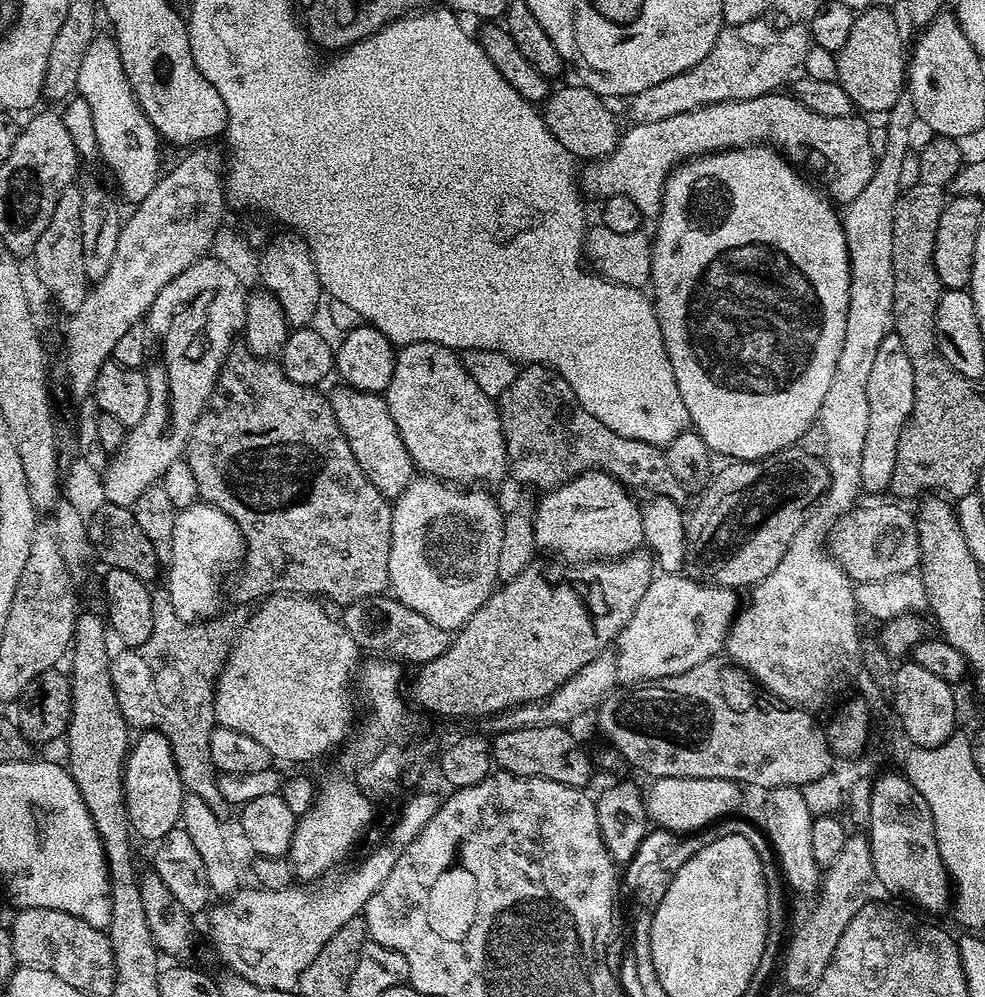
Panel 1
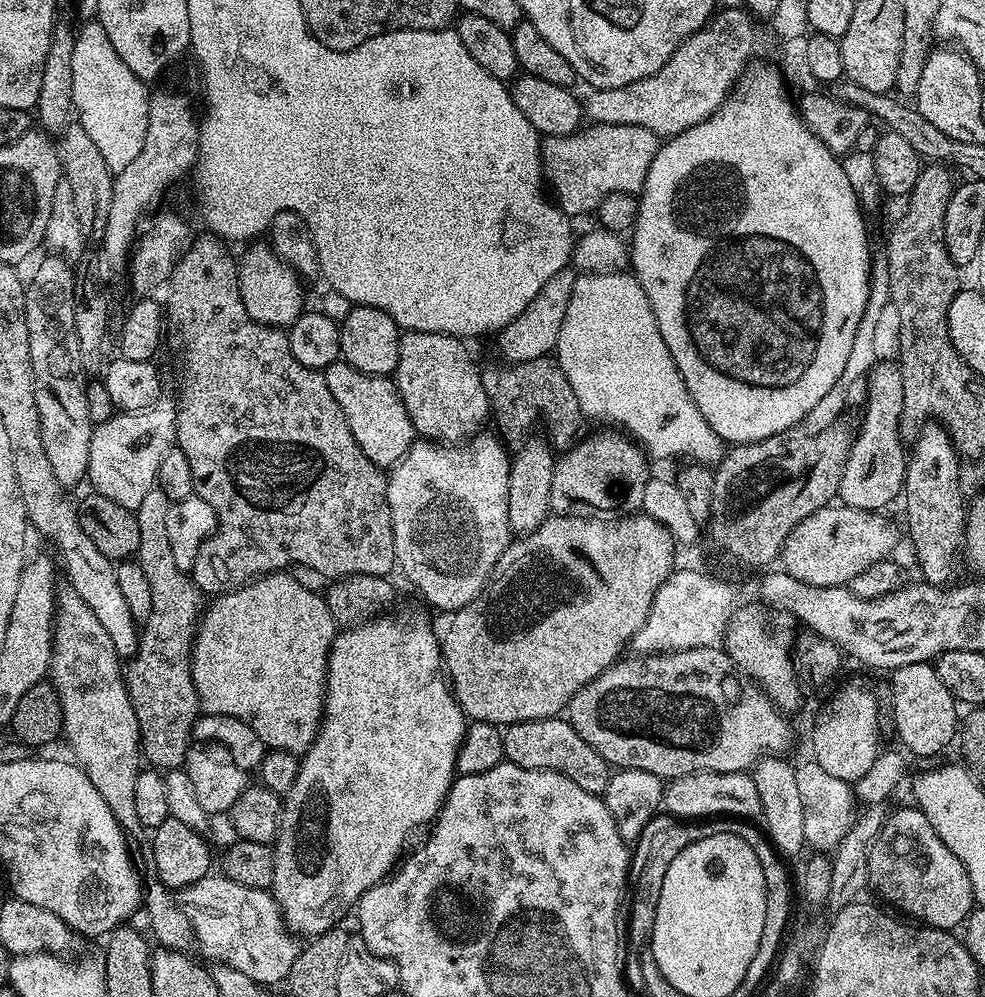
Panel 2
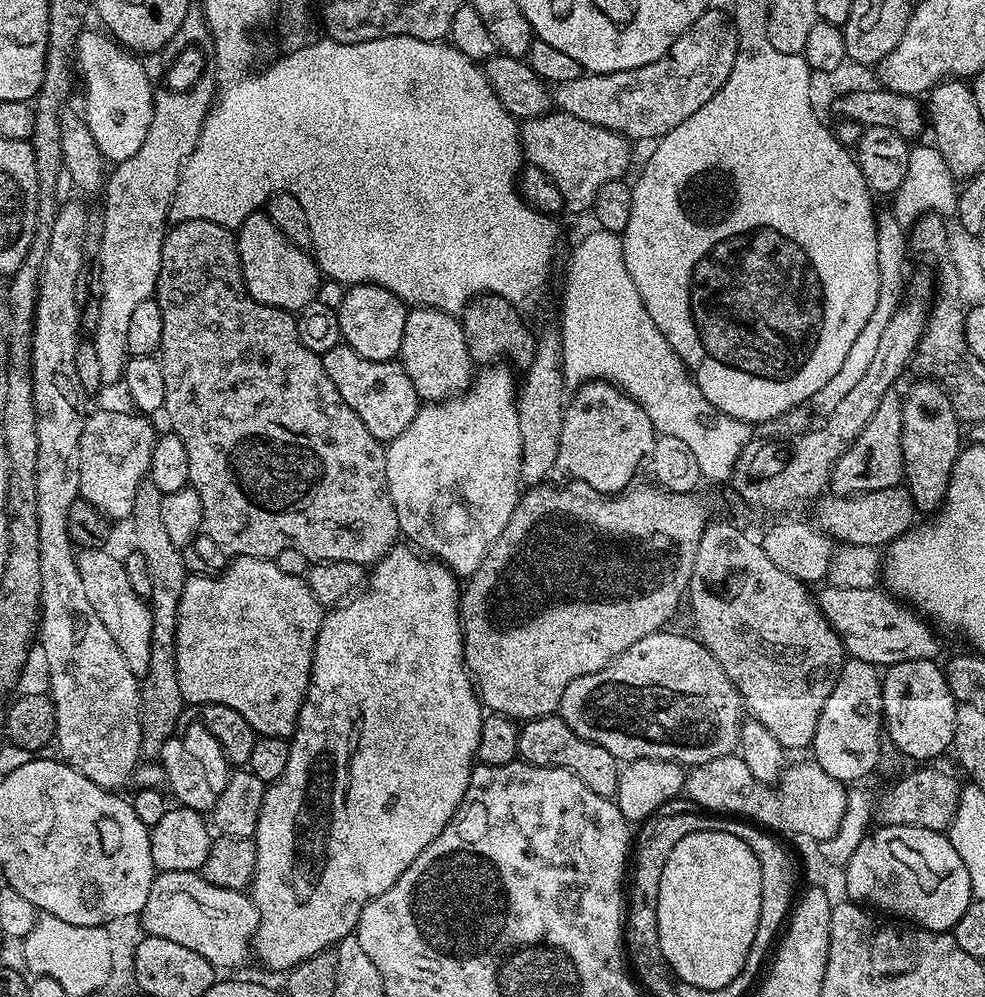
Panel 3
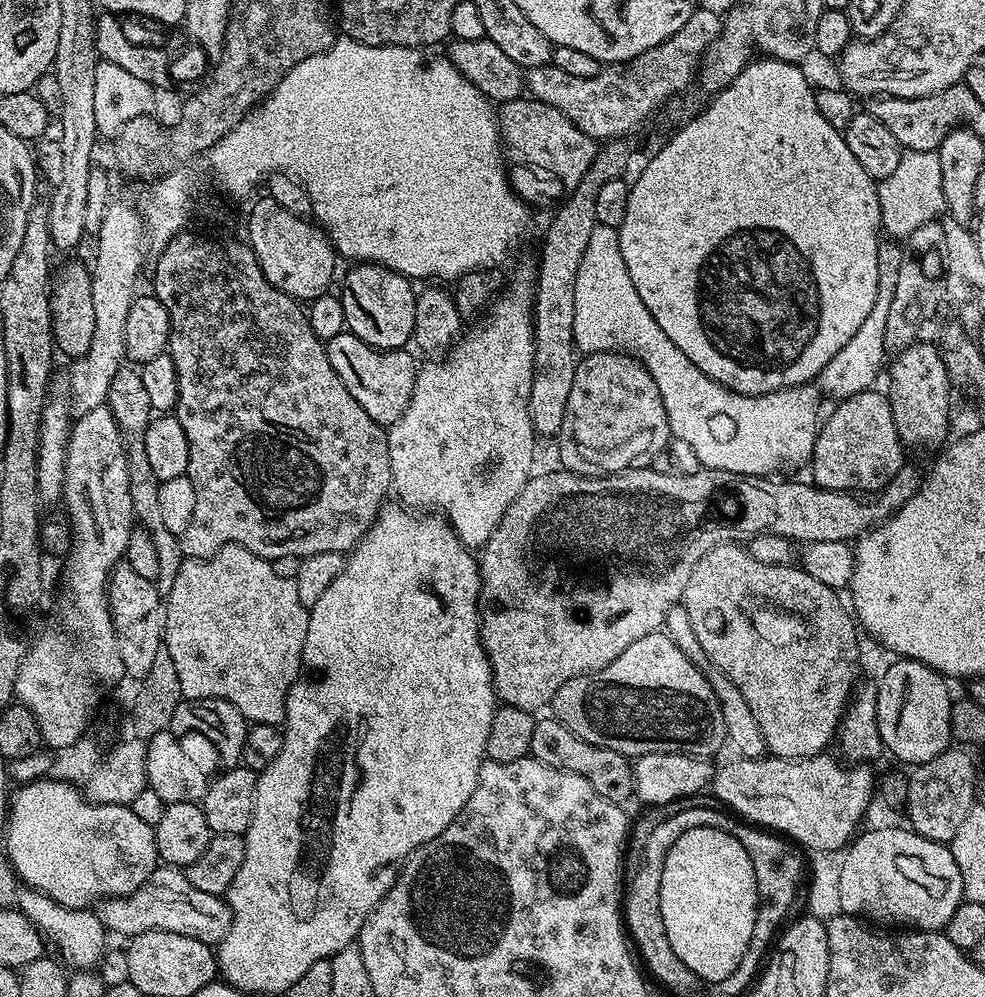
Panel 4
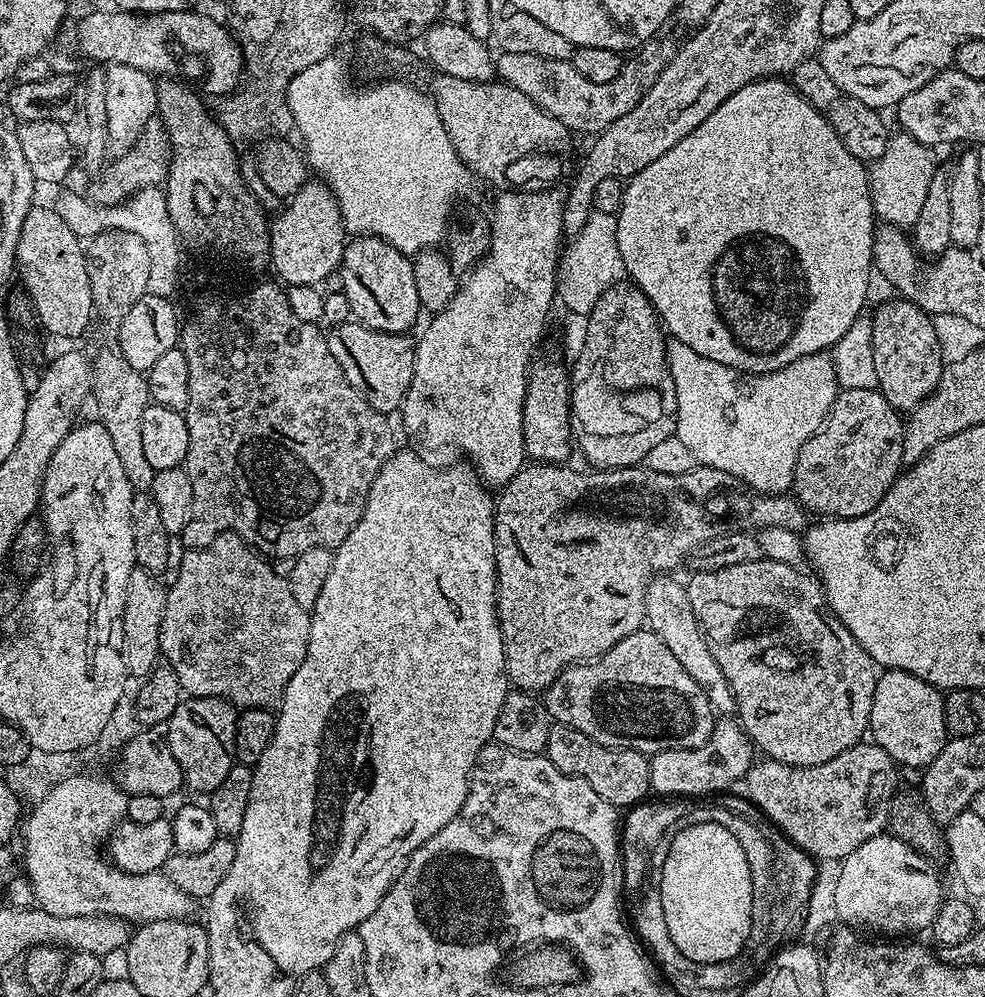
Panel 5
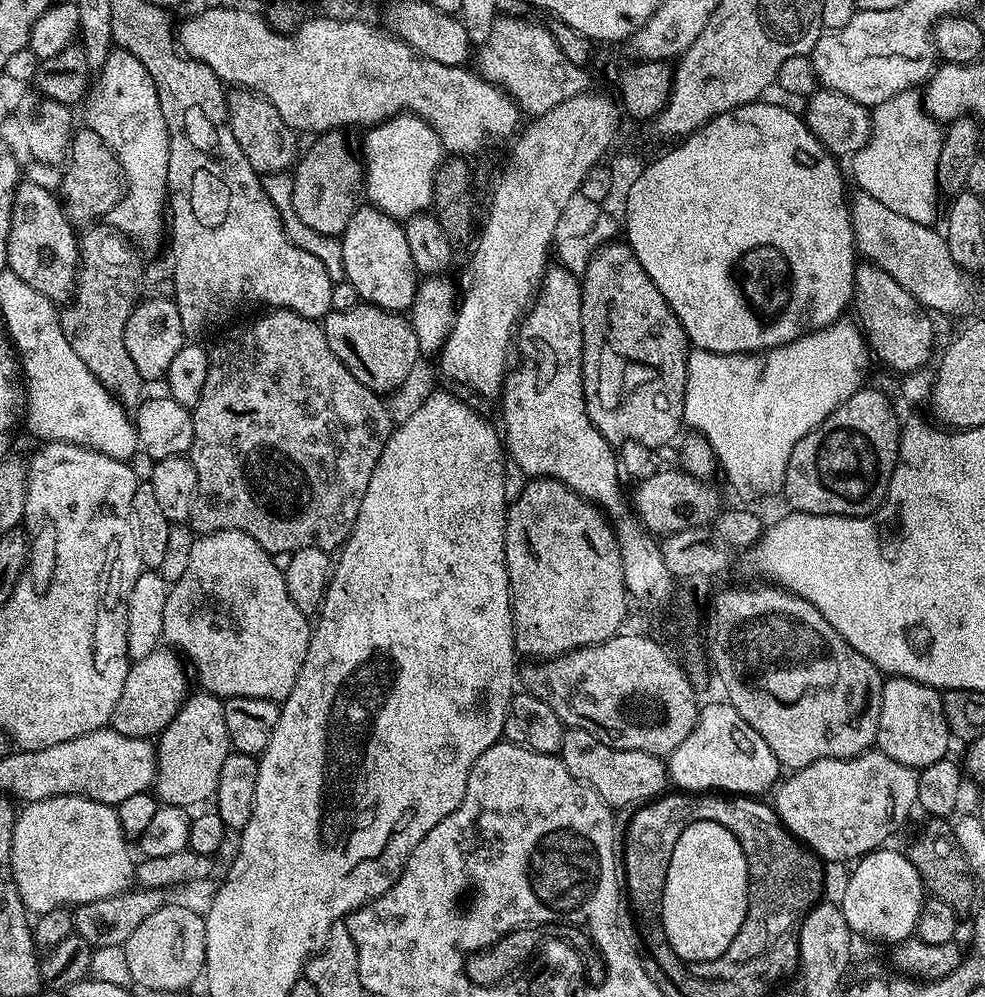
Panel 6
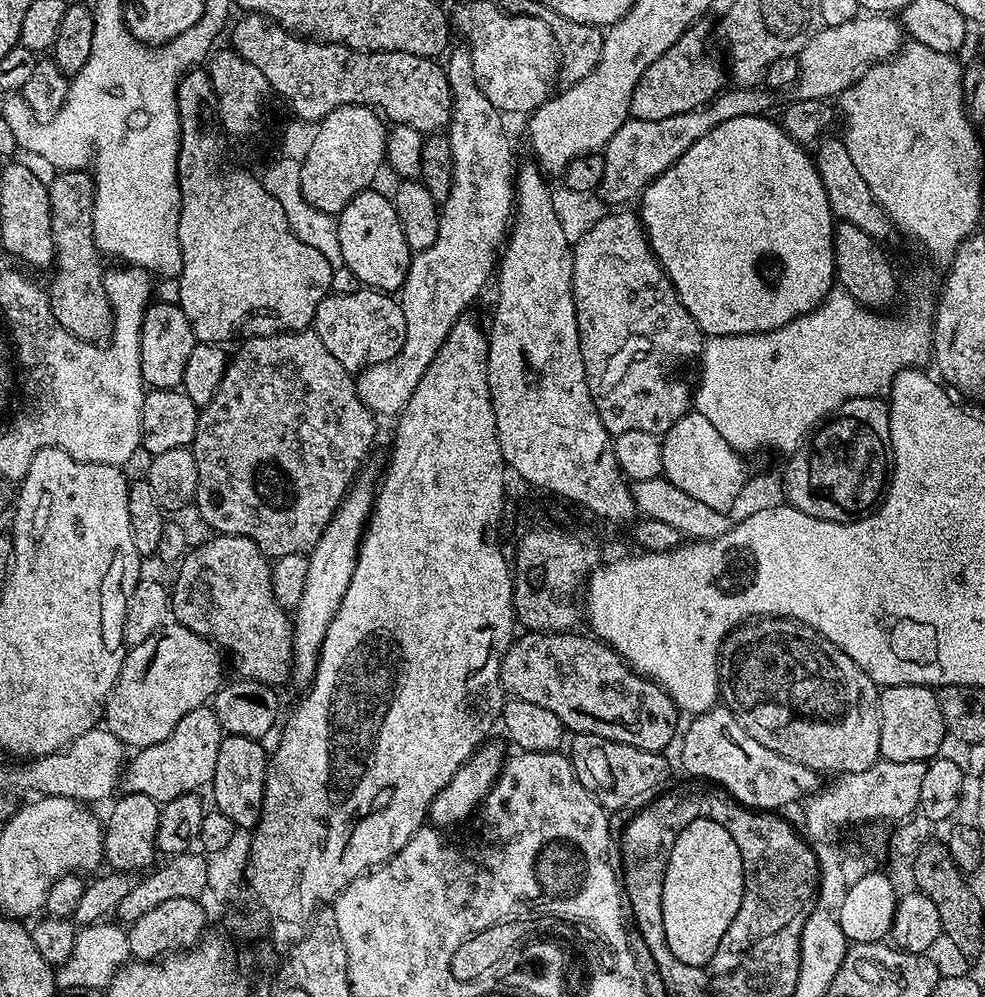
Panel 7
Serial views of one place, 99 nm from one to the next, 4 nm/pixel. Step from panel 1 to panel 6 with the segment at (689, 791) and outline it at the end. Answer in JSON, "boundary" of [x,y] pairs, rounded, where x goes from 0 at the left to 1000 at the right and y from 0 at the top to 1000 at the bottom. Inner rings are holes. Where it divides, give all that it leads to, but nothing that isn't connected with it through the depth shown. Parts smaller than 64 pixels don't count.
{"boundary":[[[882,752],[874,758],[864,758],[861,762],[839,760],[797,777],[787,787],[786,809],[792,817],[792,823],[834,863],[868,865],[880,855],[901,848],[905,844],[902,842],[917,828],[926,810],[928,812],[931,809],[931,775],[931,771],[916,768],[916,764],[908,764],[908,760],[892,752]]]}

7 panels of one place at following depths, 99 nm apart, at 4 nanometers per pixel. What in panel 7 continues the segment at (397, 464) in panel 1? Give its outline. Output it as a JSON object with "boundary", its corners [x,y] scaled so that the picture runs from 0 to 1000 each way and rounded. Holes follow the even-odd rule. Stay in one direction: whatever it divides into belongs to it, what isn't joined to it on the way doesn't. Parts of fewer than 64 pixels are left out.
{"boundary":[[[369,287],[363,290],[362,293],[356,293],[355,295],[343,295],[342,293],[337,293],[330,297],[327,303],[323,303],[319,331],[323,335],[323,339],[327,339],[331,351],[335,351],[335,355],[339,355],[339,359],[343,359],[343,363],[347,363],[347,367],[358,375],[364,374],[371,369],[378,368],[382,364],[396,362],[407,351],[409,344],[412,343],[412,321],[409,318],[408,307],[406,306],[405,300],[403,300],[401,296],[392,293],[383,293],[381,289],[372,289]]]}

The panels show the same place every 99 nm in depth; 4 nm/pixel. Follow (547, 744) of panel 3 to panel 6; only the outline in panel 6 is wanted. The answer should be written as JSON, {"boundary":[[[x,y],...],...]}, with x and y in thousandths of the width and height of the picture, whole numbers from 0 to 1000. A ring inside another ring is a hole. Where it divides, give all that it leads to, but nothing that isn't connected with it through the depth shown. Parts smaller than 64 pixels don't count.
{"boundary":[[[574,729],[571,748],[566,755],[569,763],[583,781],[601,790],[618,811],[638,810],[663,803],[679,789],[677,765],[671,759],[652,752],[624,750],[595,732]]]}

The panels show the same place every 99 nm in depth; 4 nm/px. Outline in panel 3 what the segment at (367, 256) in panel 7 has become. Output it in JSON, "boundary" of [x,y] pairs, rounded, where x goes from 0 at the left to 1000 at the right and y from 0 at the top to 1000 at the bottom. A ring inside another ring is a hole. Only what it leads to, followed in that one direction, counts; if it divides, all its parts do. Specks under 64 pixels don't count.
{"boundary":[[[359,285],[350,292],[343,310],[345,336],[348,344],[355,346],[368,359],[377,361],[402,361],[408,347],[408,331],[416,309],[394,289],[382,285]]]}

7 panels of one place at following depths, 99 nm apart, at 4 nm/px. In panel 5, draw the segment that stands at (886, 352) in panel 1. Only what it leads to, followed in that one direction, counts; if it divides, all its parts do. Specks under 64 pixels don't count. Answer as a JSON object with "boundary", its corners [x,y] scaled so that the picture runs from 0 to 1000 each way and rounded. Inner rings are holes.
{"boundary":[[[861,390],[850,392],[849,402],[845,405],[845,411],[840,419],[837,420],[837,426],[831,429],[818,443],[818,447],[814,447],[814,451],[810,455],[810,463],[806,467],[806,479],[804,480],[803,492],[809,502],[816,507],[821,515],[829,514],[832,520],[848,520],[850,522],[862,522],[863,520],[871,520],[883,516],[883,512],[887,512],[891,508],[891,504],[895,504],[895,499],[904,491],[904,487],[910,478],[916,472],[918,465],[918,427],[919,422],[916,420],[915,414],[911,413],[908,407],[904,407],[904,403],[899,403],[899,399],[890,390]]]}

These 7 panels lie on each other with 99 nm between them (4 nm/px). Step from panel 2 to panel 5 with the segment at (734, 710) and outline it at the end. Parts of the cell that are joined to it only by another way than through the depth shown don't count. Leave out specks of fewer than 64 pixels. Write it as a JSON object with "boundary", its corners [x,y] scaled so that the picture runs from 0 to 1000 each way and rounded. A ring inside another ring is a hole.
{"boundary":[[[651,632],[631,640],[608,662],[583,666],[576,670],[551,695],[552,707],[565,726],[574,726],[616,750],[643,750],[665,756],[681,750],[712,750],[721,740],[729,718],[721,708],[721,700],[713,696],[713,688],[692,672],[688,660],[680,656],[676,644],[660,632]]]}

